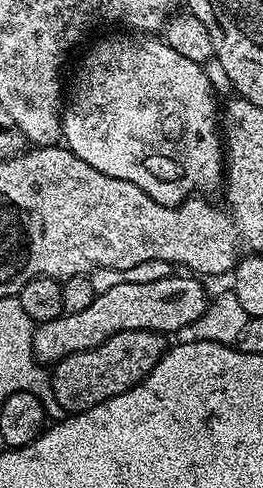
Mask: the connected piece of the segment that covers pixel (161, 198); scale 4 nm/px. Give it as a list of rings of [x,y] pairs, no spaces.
[[[123,33],[123,36],[115,35],[112,39],[103,39],[99,47],[95,47],[83,59],[83,64],[79,67],[79,72],[75,75],[75,88],[70,88],[65,102],[61,107],[61,118],[63,121],[62,142],[85,165],[93,165],[97,173],[105,173],[109,177],[117,177],[121,181],[129,181],[137,185],[153,201],[157,201],[166,207],[176,207],[178,203],[185,202],[192,198],[193,193],[211,193],[215,186],[220,186],[225,175],[225,148],[221,138],[221,127],[217,122],[217,107],[215,111],[215,95],[211,92],[211,79],[206,75],[204,68],[200,64],[189,61],[189,57],[181,57],[177,49],[173,49],[162,38],[152,37],[147,33]]]

